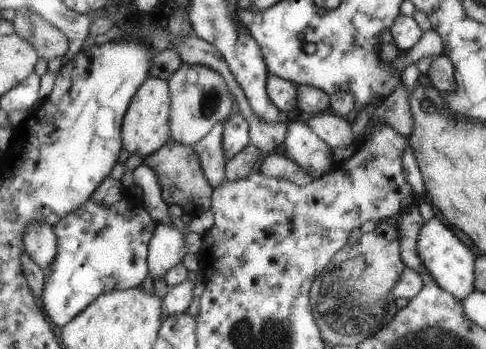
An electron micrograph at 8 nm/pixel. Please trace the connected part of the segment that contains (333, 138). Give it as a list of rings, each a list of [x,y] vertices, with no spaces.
[[[329,111],[316,116],[307,116],[306,121],[314,128],[314,132],[333,149],[349,147],[351,144],[357,145],[351,118],[344,118]]]

